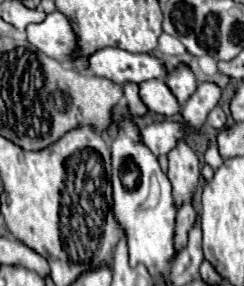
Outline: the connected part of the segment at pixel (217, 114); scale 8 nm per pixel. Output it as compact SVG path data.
M216 106L216 108L208 114L208 124L214 126L216 130L222 130L222 128L226 126L226 114L224 114L224 110L222 110L220 106Z

